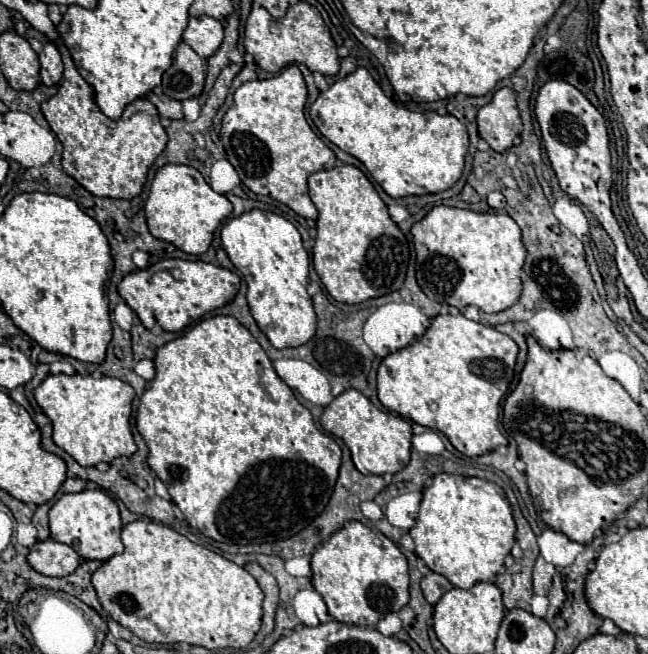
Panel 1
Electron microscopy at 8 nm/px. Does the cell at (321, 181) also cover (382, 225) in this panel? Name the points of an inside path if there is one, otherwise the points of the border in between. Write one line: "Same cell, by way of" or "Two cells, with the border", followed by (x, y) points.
Same cell, by way of (352, 207)

